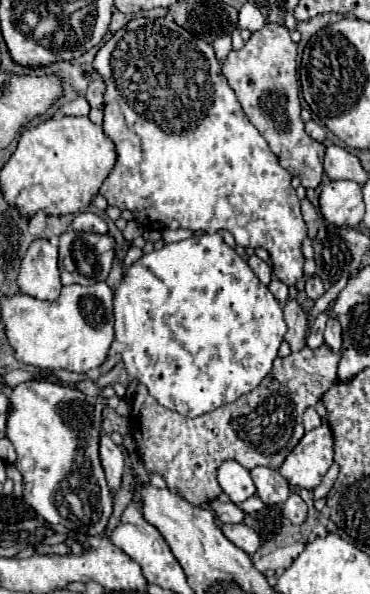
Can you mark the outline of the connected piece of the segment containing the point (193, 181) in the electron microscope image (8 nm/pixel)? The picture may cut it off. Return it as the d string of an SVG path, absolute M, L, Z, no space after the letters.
M135 17L125 27L121 27L95 55L93 61L95 71L103 77L107 91L105 91L105 119L103 119L103 131L113 141L117 161L113 171L107 175L107 179L101 185L101 195L109 201L109 205L115 205L119 209L129 209L135 215L135 221L141 223L145 229L191 229L191 231L205 231L215 233L219 229L227 229L233 233L237 245L241 247L263 247L271 255L273 275L283 281L285 285L297 285L303 279L303 263L305 257L301 253L301 241L307 237L307 225L301 215L300 200L297 199L296 191L291 187L291 173L285 171L277 155L269 149L267 141L259 135L259 131L249 123L249 119L243 115L241 105L227 85L227 79L221 71L221 63L215 57L215 51L209 43L189 35L183 27L179 27L171 17L161 19L149 19L149 17Z

